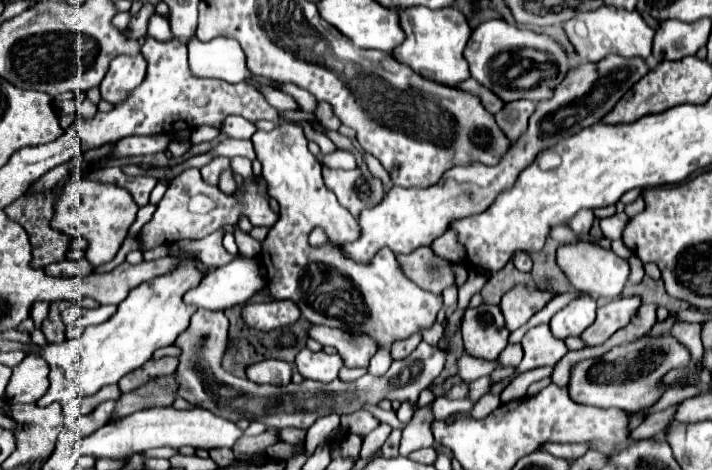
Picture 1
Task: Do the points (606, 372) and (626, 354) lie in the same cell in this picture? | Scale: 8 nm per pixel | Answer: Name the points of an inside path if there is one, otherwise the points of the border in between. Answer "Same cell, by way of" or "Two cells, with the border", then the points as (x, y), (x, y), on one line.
Same cell, by way of (620, 368)

